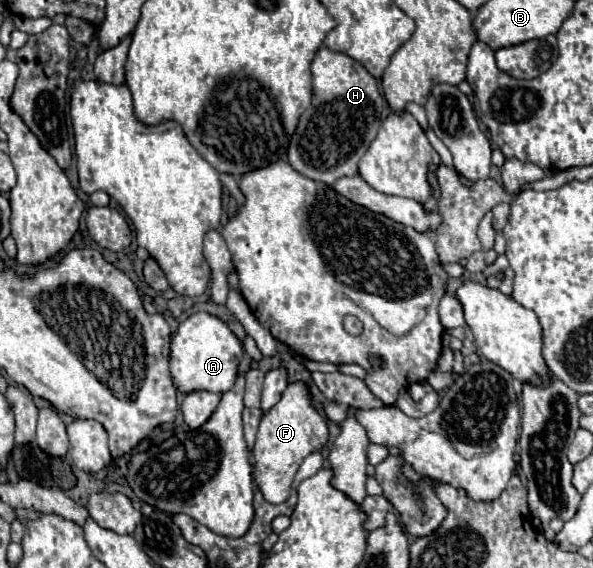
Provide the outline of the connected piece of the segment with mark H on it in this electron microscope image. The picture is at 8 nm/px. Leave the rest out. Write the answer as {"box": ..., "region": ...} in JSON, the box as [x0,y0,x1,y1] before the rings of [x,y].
{"box":[289,46,385,184],"region":[[[321,46],[311,62],[313,100],[303,112],[299,126],[289,142],[289,164],[303,176],[333,184],[343,176],[355,176],[357,164],[377,136],[381,112],[385,106],[377,80],[365,66],[343,52]]]}

